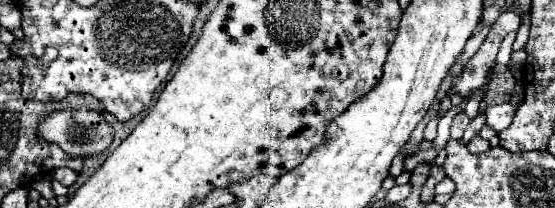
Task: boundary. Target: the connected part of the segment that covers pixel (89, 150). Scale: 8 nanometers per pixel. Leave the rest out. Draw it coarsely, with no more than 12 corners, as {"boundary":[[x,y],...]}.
{"boundary":[[67,108],[39,120],[37,136],[69,158],[101,154],[113,128],[101,112]]}

